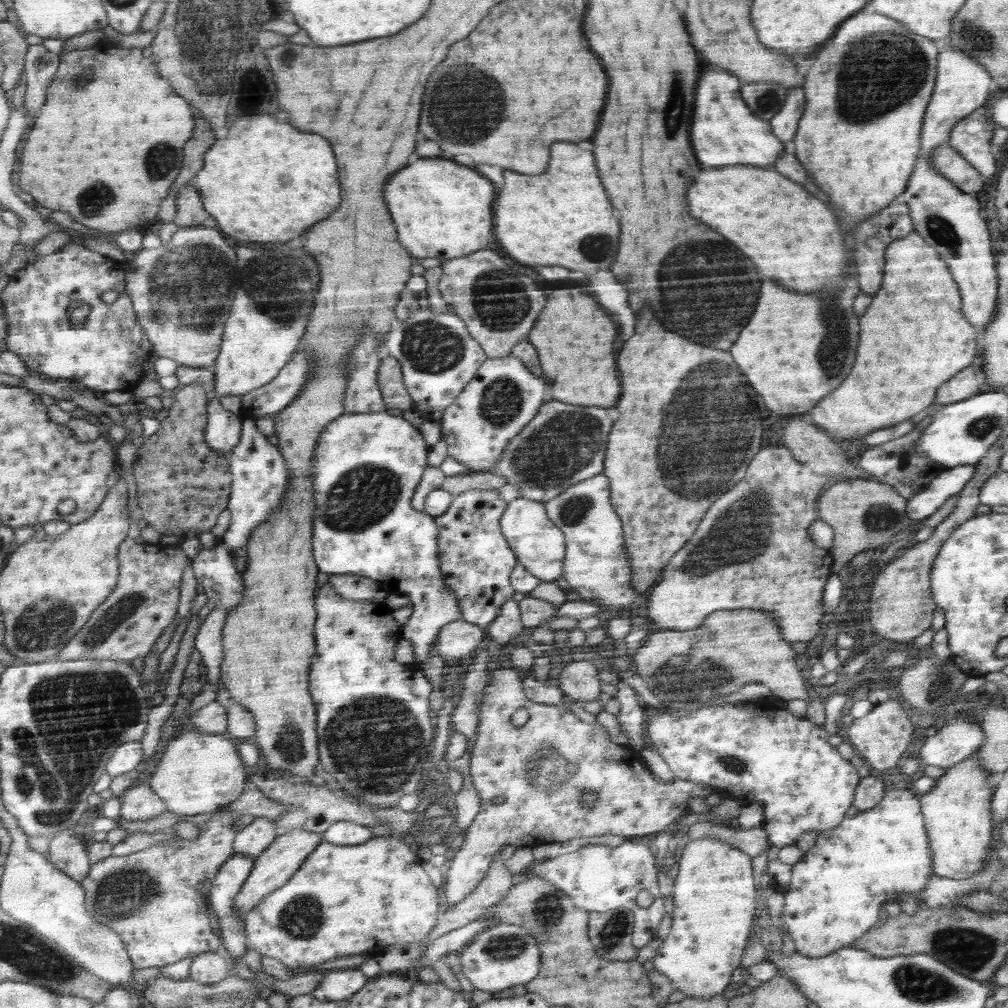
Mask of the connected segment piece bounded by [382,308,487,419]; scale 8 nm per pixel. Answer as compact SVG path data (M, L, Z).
M419 308L408 319L399 322L395 330L390 330L382 344L388 346L390 356L399 359L403 382L408 394L415 399L417 410L435 416L435 419L439 419L443 410L455 401L487 359L480 344L470 336L465 322L459 315L448 314L446 310Z

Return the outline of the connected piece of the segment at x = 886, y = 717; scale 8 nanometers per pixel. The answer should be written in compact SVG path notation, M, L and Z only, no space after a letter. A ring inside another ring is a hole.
M888 701L876 705L868 715L853 720L847 727L848 742L852 744L855 752L870 764L872 773L882 775L888 768L894 768L898 758L906 752L910 738L912 738L912 724L910 724L909 710L895 701Z

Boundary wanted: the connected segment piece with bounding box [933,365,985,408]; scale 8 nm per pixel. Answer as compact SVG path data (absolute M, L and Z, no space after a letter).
M970 365L967 366L966 369L961 370L956 376L952 377L946 386L940 386L940 394L936 394L936 402L933 402L933 404L936 404L936 408L939 408L943 405L952 404L976 396L984 389L984 378L980 375L976 366Z

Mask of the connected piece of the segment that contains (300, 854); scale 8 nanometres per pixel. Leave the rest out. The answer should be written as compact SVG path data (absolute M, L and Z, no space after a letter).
M295 828L282 836L277 836L268 845L268 848L265 848L262 854L255 858L254 868L236 897L236 906L234 906L233 911L238 916L251 912L268 894L284 886L285 882L288 882L288 879L298 872L300 865L314 852L316 845L319 845L322 841L324 841L323 834L302 830L301 828Z

